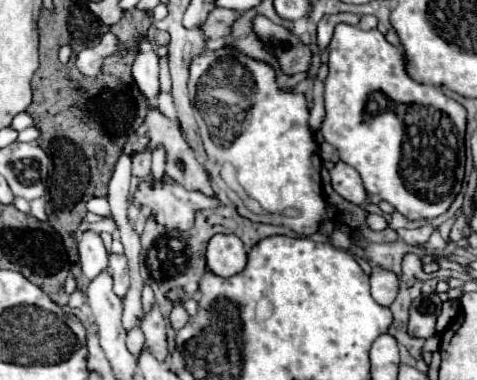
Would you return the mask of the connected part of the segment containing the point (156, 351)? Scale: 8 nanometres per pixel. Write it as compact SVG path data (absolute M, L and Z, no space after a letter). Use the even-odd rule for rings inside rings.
M157 306L149 312L149 316L145 316L141 328L145 332L145 348L159 362L163 362L167 356L167 336L165 336L165 320Z

